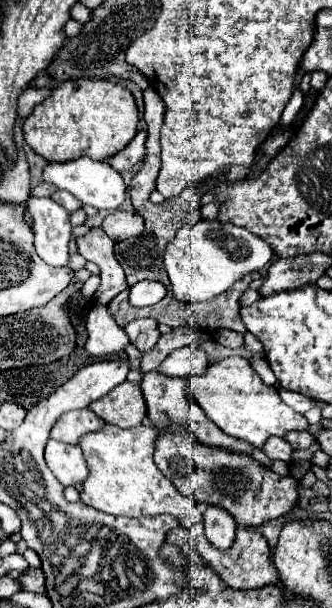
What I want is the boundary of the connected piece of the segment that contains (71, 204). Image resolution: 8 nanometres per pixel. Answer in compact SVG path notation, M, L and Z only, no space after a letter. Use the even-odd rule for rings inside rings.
M56 191L56 193L52 195L52 199L54 199L56 203L60 203L68 213L78 211L78 209L82 207L82 203L80 203L72 193L66 193L66 191Z

